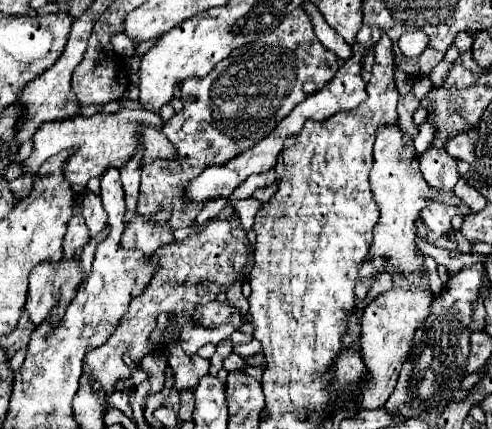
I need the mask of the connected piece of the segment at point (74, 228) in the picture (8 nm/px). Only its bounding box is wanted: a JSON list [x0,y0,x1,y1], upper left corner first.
[63,216,89,258]

